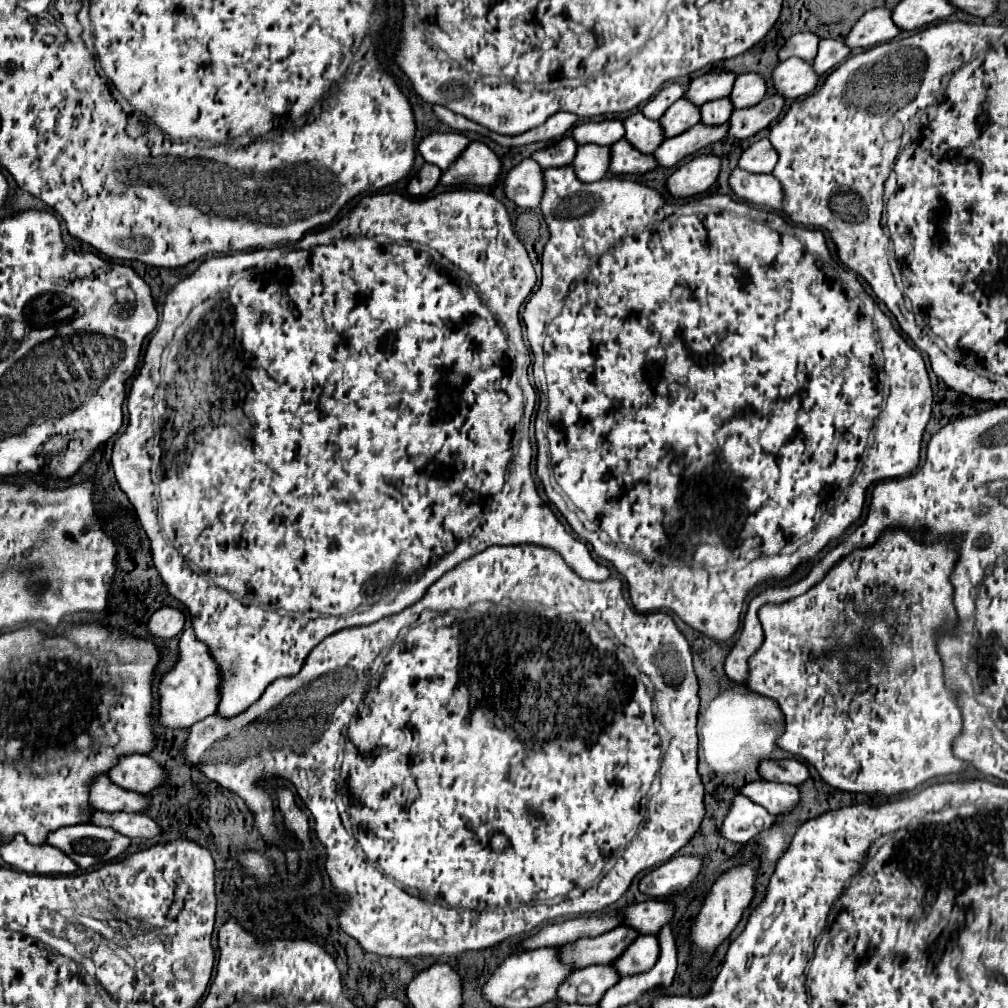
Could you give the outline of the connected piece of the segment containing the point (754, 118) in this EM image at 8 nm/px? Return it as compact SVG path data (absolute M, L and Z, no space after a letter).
M778 94L766 96L764 100L760 100L756 106L750 108L742 108L742 110L734 110L728 122L728 138L736 138L736 140L746 140L752 134L756 134L762 128L768 128L768 124L772 120L778 118L778 114L782 112L784 106L784 98Z

